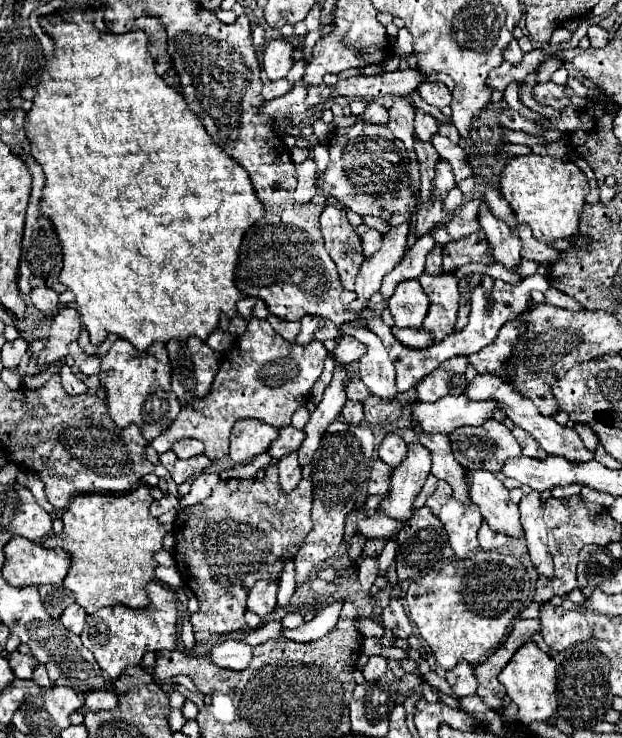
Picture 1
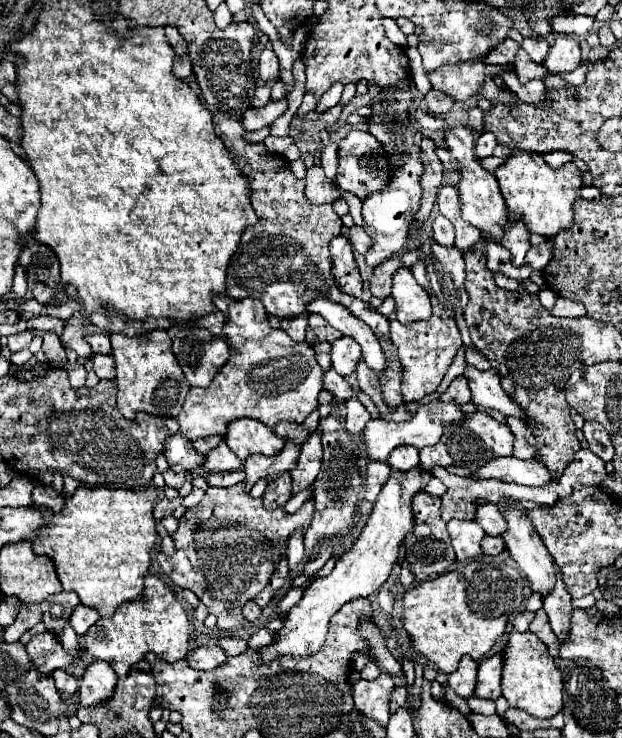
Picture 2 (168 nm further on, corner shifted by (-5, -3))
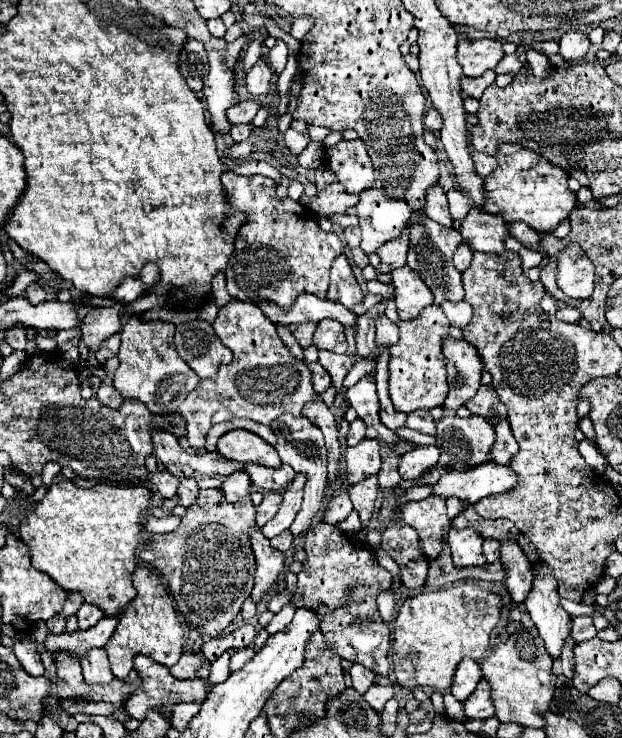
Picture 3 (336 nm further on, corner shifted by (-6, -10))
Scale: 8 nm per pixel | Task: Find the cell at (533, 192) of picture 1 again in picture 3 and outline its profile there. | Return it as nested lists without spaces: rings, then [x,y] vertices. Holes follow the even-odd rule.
[[[501,144],[495,158],[499,162],[497,168],[483,180],[487,188],[487,204],[483,206],[485,212],[497,214],[507,222],[523,220],[537,232],[555,230],[571,214],[577,204],[577,198],[567,188],[567,170],[553,166],[543,156],[519,144]]]

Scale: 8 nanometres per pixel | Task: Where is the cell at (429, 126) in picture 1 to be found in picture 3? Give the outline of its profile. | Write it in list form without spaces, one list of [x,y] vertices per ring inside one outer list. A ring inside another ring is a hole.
[[[403,232],[403,234],[405,234],[403,238],[397,236],[397,240],[391,240],[383,248],[379,248],[379,252],[377,252],[379,258],[381,258],[381,264],[377,266],[379,274],[389,274],[389,272],[393,272],[393,268],[407,264],[409,238],[407,238],[407,232]]]

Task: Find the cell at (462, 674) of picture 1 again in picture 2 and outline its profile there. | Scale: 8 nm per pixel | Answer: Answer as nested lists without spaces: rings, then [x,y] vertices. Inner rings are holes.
[[[462,657],[458,669],[448,675],[448,685],[460,697],[472,697],[476,689],[476,671],[478,671],[478,663],[472,657]]]

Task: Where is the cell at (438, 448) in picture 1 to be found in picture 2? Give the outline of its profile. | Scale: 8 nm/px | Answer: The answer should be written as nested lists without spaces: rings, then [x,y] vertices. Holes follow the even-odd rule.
[[[490,501],[478,503],[474,511],[474,519],[484,527],[486,533],[490,535],[502,535],[504,533],[504,517],[500,515],[498,507]]]

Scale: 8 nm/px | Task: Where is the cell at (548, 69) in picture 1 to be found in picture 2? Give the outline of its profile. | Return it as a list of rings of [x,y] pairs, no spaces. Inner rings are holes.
[[[560,35],[556,43],[550,47],[544,65],[554,75],[572,73],[580,65],[580,45],[572,37]]]

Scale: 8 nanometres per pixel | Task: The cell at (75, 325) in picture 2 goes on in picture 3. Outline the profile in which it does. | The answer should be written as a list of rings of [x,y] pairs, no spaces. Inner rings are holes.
[[[115,304],[111,308],[97,308],[83,318],[79,328],[83,332],[83,340],[89,350],[97,352],[99,344],[105,338],[121,330],[121,306],[123,304]]]

